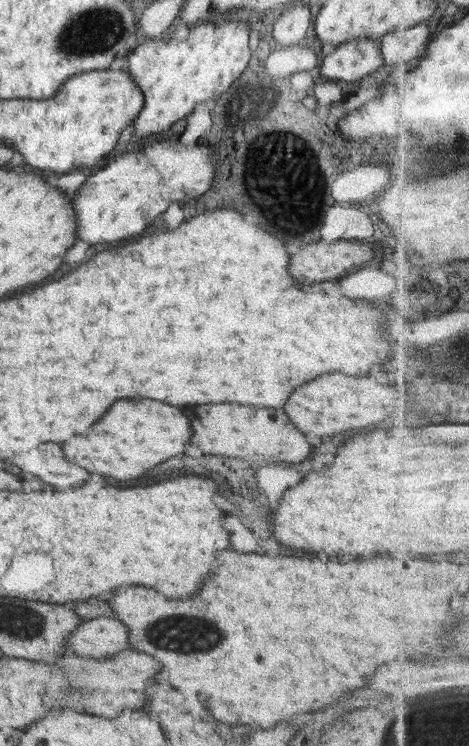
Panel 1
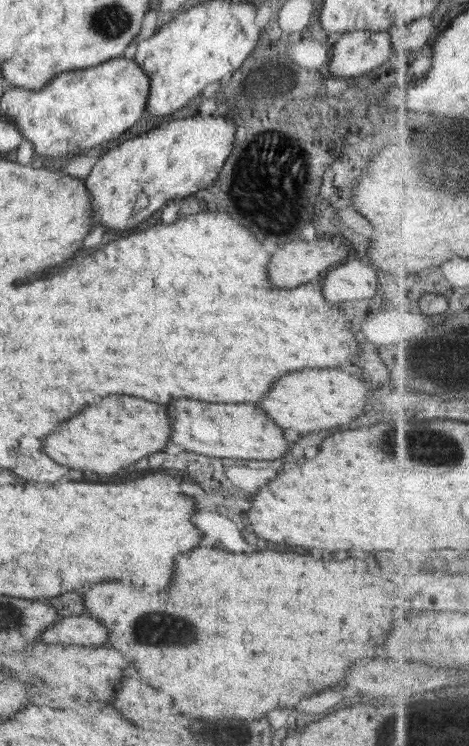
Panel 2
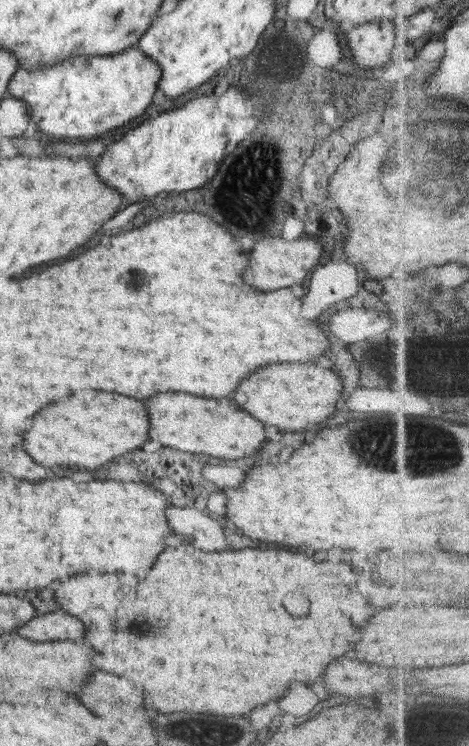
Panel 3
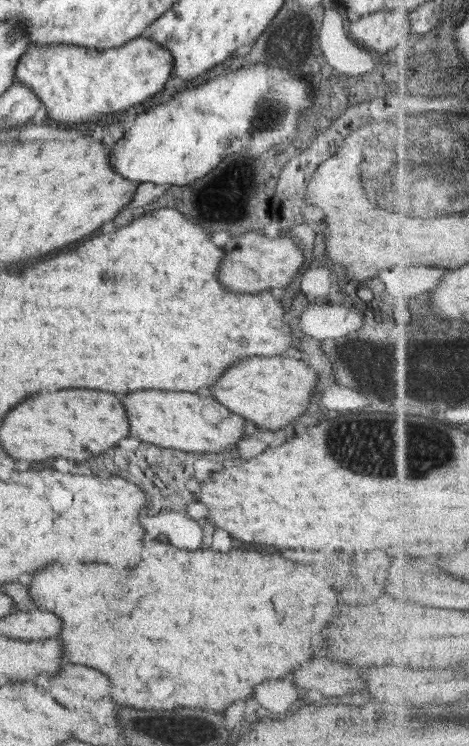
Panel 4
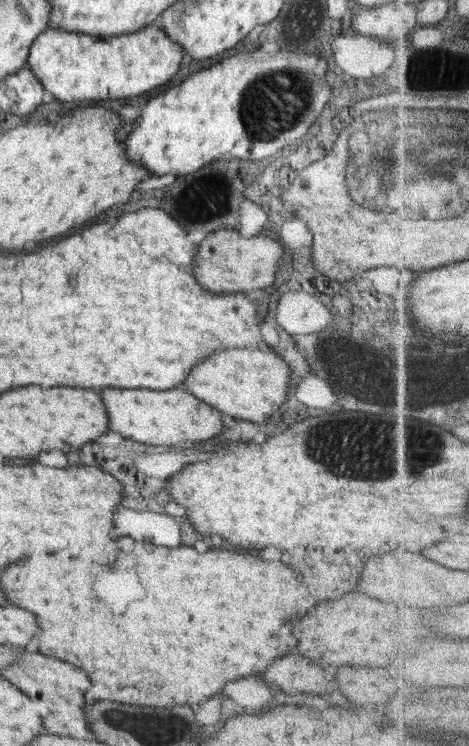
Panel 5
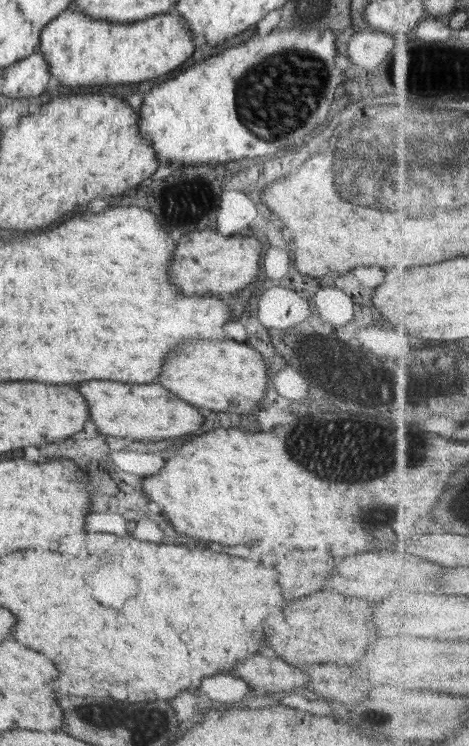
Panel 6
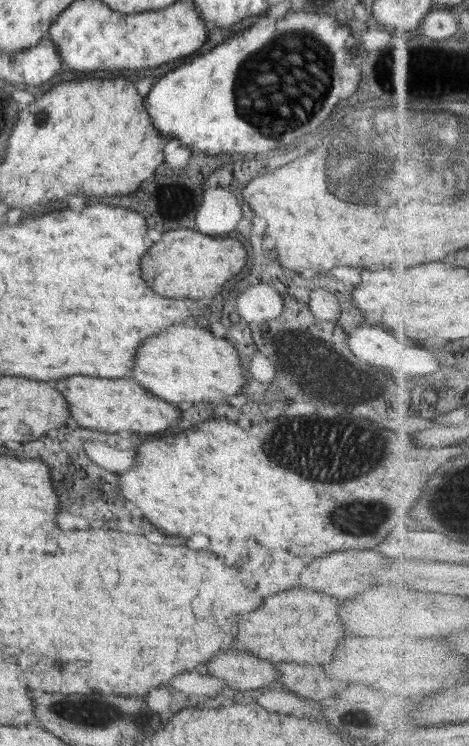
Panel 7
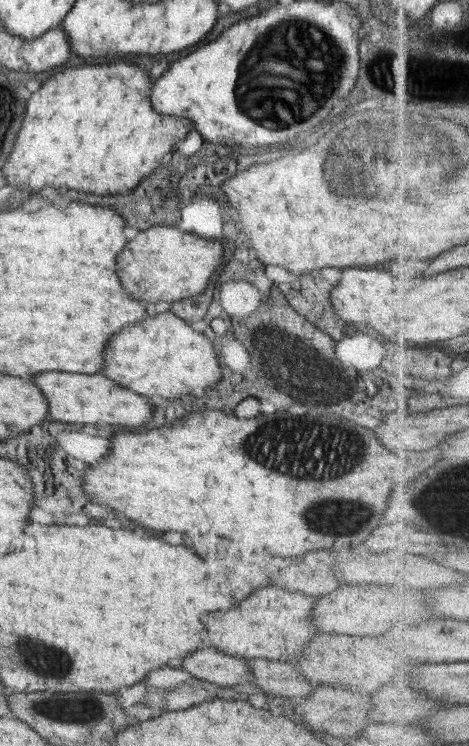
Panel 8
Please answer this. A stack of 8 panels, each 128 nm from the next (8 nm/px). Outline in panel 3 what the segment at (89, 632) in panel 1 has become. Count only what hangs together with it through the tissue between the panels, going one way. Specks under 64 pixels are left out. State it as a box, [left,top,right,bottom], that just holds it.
[17,611,82,641]

